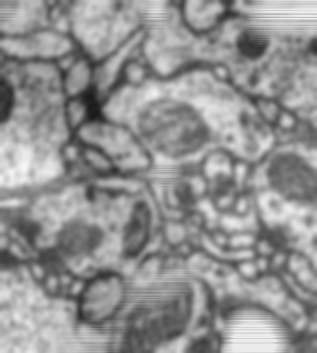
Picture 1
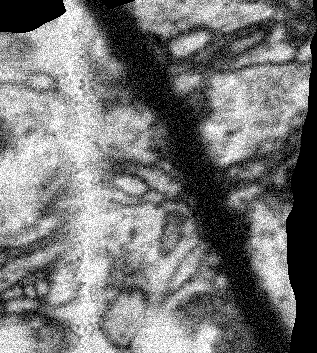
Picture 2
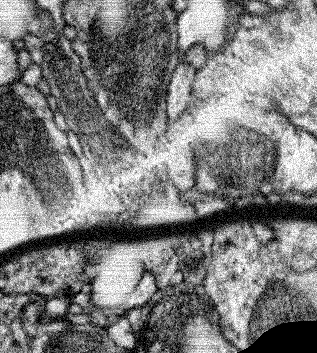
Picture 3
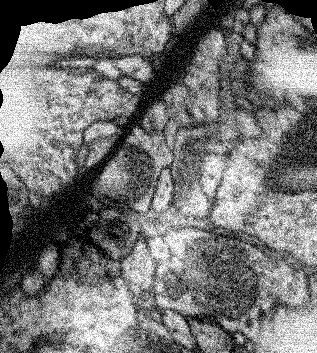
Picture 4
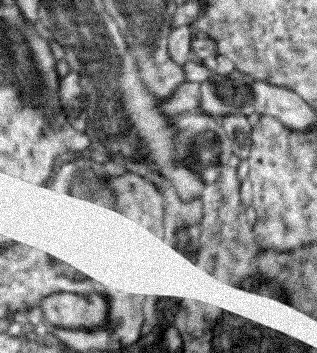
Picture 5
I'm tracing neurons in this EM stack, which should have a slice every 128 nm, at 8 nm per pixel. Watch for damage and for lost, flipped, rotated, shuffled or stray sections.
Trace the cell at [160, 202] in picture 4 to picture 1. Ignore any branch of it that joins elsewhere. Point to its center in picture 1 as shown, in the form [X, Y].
[115, 141]

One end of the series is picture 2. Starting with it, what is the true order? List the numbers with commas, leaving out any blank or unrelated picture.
2, 1, 4, 3, 5

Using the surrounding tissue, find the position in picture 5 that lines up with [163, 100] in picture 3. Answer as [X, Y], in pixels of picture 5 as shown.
[163, 37]

